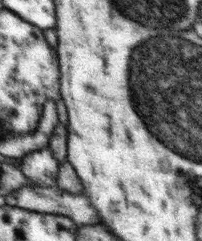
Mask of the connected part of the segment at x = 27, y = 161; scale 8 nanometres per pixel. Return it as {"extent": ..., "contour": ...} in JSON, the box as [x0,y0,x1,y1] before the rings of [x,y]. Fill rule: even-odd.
{"extent":[20,146,59,187],"contour":[[[49,146],[31,152],[21,158],[20,171],[40,187],[55,187],[59,164]]]}

